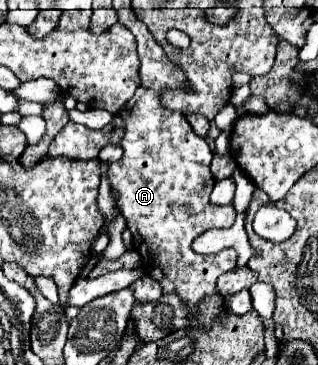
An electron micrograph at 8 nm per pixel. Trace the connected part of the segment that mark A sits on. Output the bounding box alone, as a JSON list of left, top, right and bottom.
[108,87,236,311]

